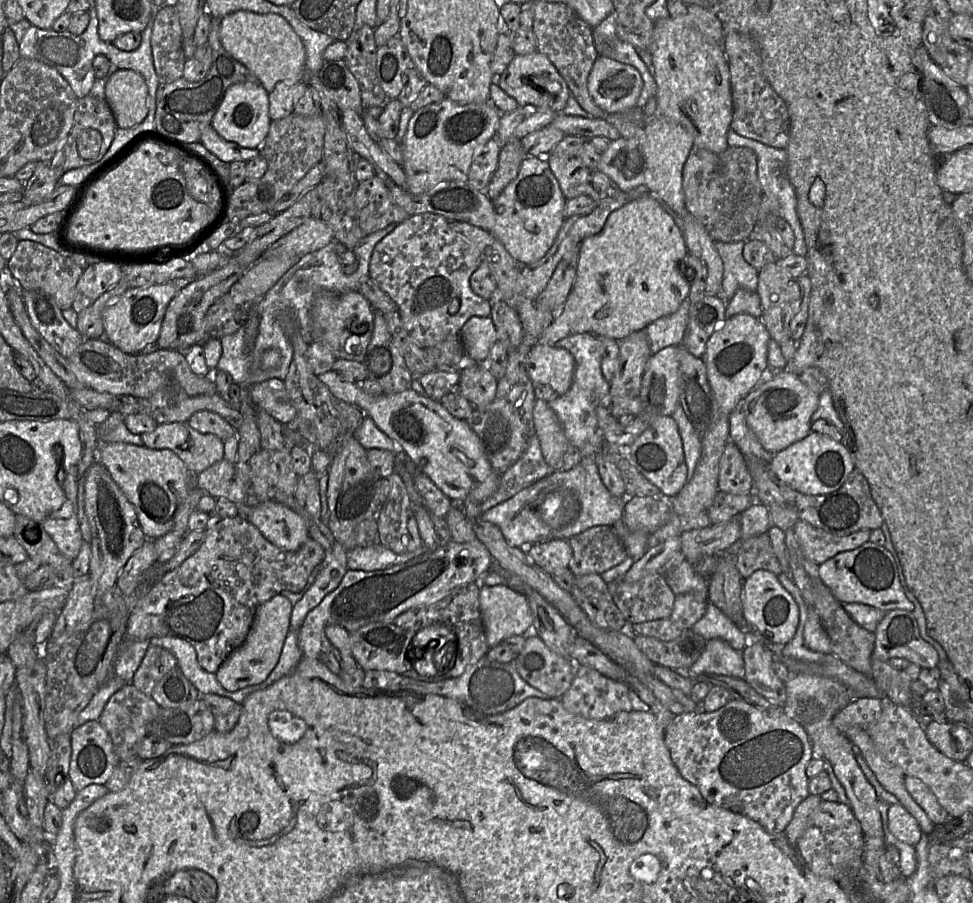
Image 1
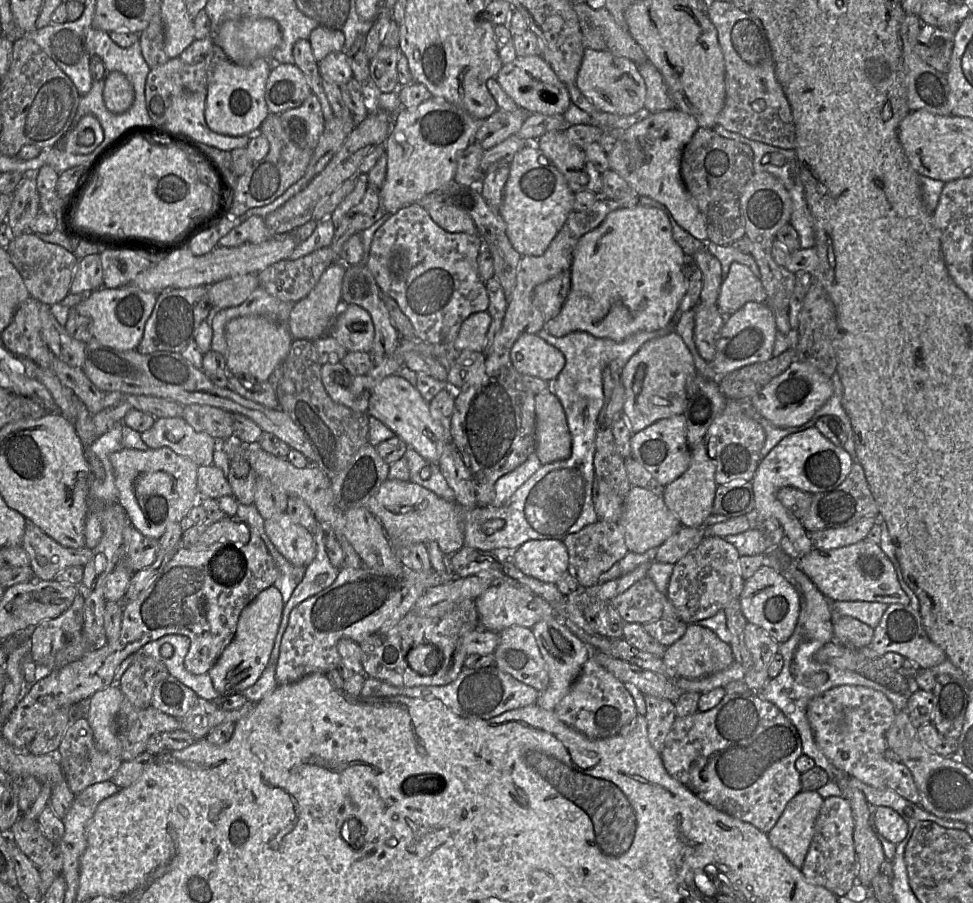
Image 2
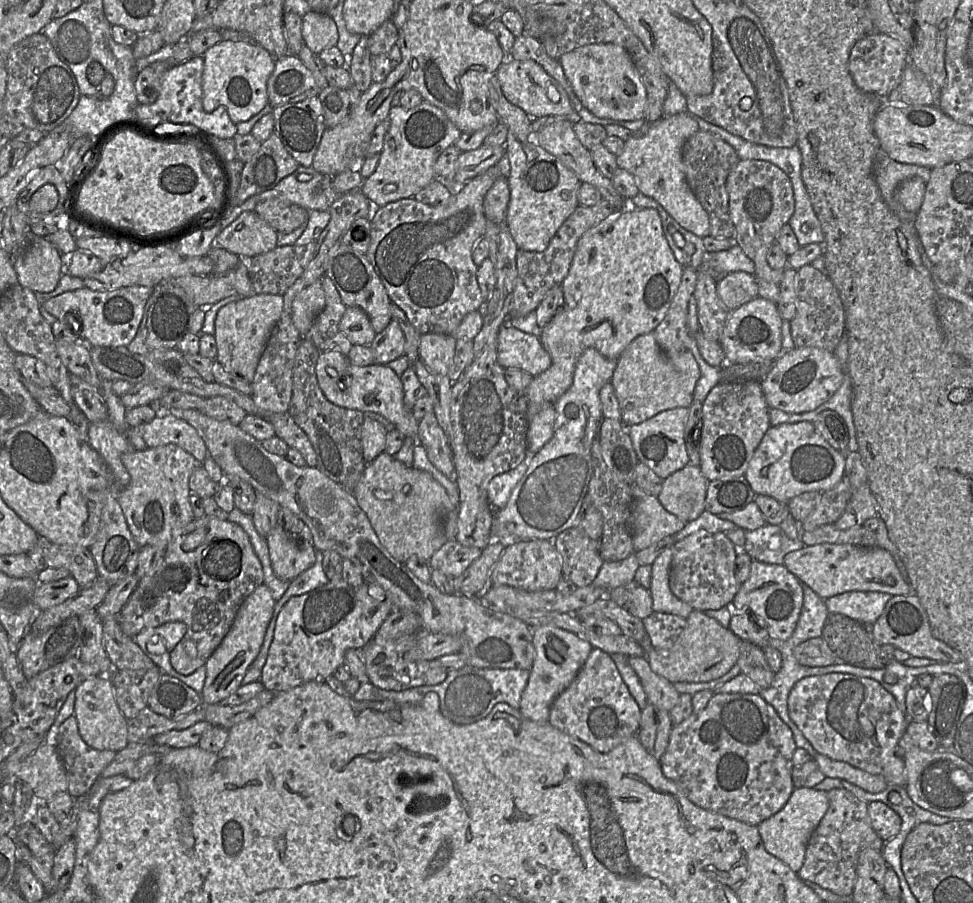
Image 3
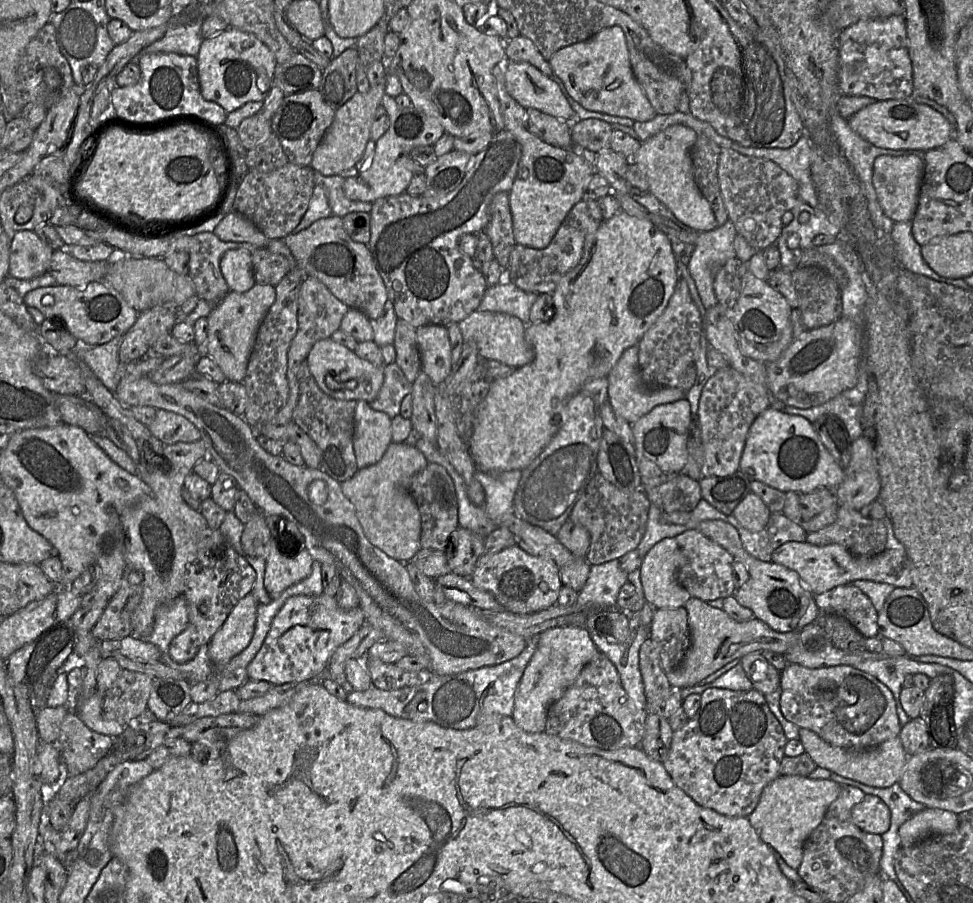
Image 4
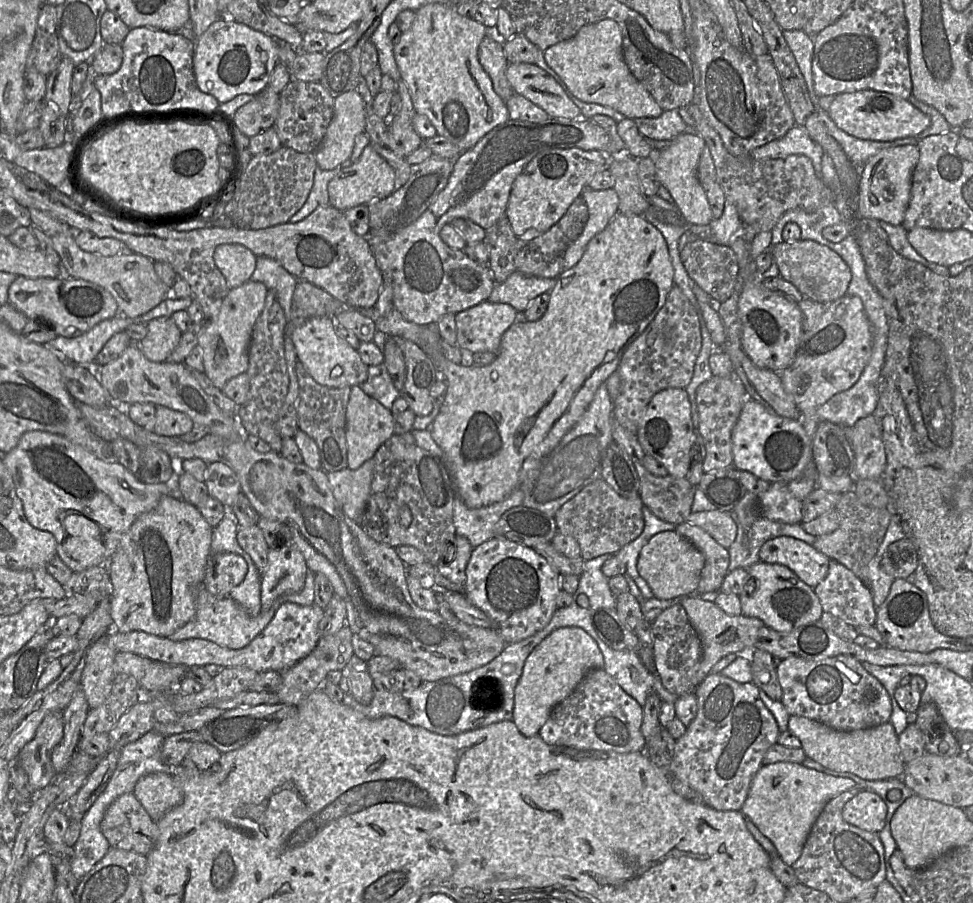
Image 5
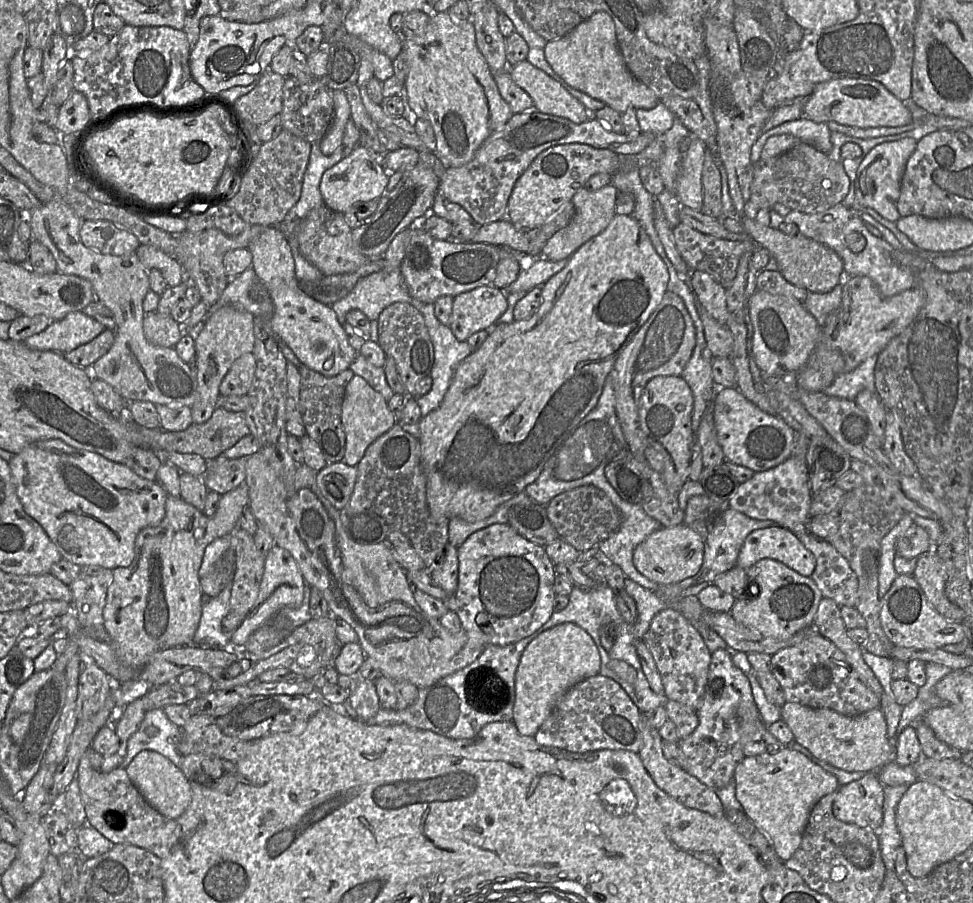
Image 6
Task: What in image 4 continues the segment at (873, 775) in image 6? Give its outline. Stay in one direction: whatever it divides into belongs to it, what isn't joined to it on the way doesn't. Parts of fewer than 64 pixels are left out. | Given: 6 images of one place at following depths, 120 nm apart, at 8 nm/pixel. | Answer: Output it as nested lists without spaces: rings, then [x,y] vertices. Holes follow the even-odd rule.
[[[865,795],[851,811],[852,822],[862,831],[871,834],[884,834],[891,824],[889,807],[879,797]]]

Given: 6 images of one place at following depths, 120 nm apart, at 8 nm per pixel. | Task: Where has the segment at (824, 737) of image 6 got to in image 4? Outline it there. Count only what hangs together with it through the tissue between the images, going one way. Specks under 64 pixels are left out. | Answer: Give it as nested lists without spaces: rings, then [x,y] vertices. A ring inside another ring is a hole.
[[[806,728],[799,729],[798,739],[802,743],[805,753],[818,767],[875,788],[887,788],[897,782],[899,783],[908,757],[903,750],[899,737],[889,739],[875,748],[866,750],[853,750],[833,746],[824,741],[815,732]]]

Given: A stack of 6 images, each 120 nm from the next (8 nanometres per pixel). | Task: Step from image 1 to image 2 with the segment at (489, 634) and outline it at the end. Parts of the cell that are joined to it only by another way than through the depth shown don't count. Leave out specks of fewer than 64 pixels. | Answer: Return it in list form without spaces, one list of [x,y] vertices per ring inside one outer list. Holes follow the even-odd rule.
[[[505,582],[491,585],[475,601],[480,626],[496,633],[515,625],[532,628],[538,621],[546,617],[556,616],[555,608],[545,599],[527,588]]]

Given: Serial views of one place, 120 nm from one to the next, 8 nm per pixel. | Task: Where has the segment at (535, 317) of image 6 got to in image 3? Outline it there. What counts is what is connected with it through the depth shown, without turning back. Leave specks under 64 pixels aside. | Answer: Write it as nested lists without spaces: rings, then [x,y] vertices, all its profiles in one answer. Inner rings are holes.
[[[625,208],[618,215],[611,218],[607,218],[600,222],[597,226],[587,230],[577,243],[576,251],[568,274],[561,283],[561,287],[563,290],[562,304],[556,311],[553,318],[550,320],[550,322],[548,322],[543,328],[541,328],[539,340],[545,350],[551,356],[551,365],[543,373],[534,376],[529,386],[524,390],[523,394],[527,398],[528,404],[555,404],[557,399],[561,395],[563,395],[571,386],[576,362],[585,349],[594,348],[604,357],[611,360],[617,360],[622,354],[622,352],[636,337],[652,333],[654,329],[664,319],[672,303],[672,300],[680,285],[683,270],[684,267],[675,259],[675,256],[663,233],[660,215],[658,211],[653,208]],[[440,333],[421,334],[419,339],[419,359],[429,371],[447,375],[455,355],[456,339],[452,335]]]

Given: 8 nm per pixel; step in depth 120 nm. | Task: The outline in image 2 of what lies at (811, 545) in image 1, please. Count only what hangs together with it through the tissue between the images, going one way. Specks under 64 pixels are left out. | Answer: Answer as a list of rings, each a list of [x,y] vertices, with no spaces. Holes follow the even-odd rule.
[[[866,517],[843,528],[809,532],[812,547],[820,550],[837,549],[865,540],[878,518]]]

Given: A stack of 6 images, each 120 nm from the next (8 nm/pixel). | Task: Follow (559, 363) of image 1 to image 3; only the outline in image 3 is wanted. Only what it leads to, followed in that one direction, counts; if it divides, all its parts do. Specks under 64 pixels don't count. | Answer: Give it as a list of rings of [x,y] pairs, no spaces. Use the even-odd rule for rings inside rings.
[[[504,324],[497,336],[497,360],[503,368],[516,368],[537,376],[551,365],[551,356],[538,337]]]

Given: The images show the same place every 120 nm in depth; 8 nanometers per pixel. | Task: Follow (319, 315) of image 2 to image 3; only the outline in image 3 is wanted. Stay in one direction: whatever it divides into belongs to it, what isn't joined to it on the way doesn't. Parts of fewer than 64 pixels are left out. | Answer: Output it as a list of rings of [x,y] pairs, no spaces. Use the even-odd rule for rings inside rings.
[[[320,279],[305,287],[295,297],[292,303],[292,322],[301,338],[310,330],[316,316],[324,309],[325,303],[325,293]]]

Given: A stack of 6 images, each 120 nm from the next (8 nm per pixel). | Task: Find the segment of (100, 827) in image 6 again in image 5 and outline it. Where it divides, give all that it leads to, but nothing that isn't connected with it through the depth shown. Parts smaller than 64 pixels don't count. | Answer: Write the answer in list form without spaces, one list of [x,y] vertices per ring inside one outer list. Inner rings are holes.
[[[134,793],[117,798],[107,809],[101,830],[111,847],[147,855],[155,846],[159,829]]]

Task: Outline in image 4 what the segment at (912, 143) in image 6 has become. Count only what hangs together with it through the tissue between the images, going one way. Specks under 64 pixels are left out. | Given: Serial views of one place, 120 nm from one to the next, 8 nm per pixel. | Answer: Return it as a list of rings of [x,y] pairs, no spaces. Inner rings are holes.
[[[922,154],[901,156],[881,155],[873,164],[872,183],[884,214],[893,222],[908,222],[915,215],[923,181]]]

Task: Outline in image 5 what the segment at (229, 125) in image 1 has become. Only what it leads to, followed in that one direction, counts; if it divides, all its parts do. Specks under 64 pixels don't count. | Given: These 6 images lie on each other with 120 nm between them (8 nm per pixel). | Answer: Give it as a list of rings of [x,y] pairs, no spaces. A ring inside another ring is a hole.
[[[220,16],[195,41],[193,51],[193,72],[197,87],[210,94],[220,104],[226,103],[238,96],[233,103],[243,97],[241,94],[256,95],[269,84],[270,76],[279,62],[279,46],[273,37],[255,30],[235,20]]]

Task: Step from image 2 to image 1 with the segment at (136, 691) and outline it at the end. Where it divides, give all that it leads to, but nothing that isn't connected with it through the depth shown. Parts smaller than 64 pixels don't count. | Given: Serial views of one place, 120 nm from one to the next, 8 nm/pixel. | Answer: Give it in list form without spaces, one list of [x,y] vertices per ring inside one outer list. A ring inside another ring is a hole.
[[[150,645],[131,684],[142,693],[151,696],[157,683],[175,668],[177,659],[170,651]]]

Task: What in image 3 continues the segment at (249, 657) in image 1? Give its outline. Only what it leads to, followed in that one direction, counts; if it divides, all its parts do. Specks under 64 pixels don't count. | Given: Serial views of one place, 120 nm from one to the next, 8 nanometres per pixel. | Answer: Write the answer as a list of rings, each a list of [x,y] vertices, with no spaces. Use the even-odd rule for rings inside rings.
[[[264,584],[258,586],[242,602],[228,633],[206,661],[206,678],[200,694],[203,704],[222,703],[242,686],[245,673],[263,644],[275,603],[271,590]]]

